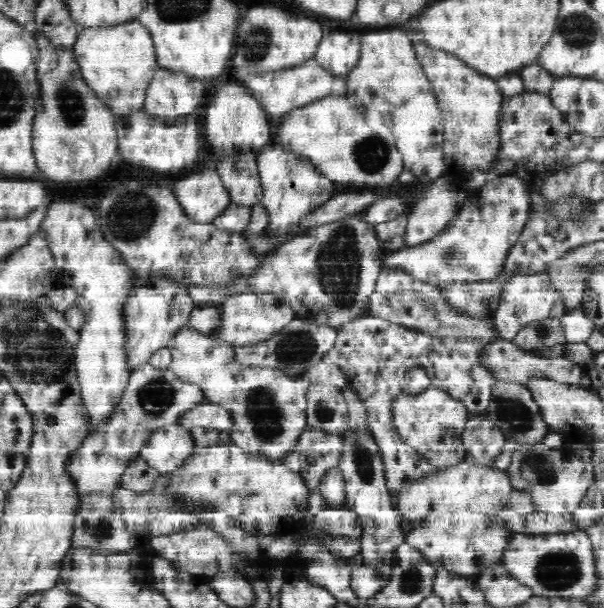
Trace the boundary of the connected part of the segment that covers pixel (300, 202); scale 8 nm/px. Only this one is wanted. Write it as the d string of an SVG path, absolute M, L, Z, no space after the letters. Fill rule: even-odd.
M264 145L257 155L257 166L263 188L261 204L270 214L270 221L266 230L275 234L276 232L287 232L291 227L305 217L311 210L324 205L334 193L334 182L324 177L316 169L314 163L303 154L294 150L286 150L281 145Z

